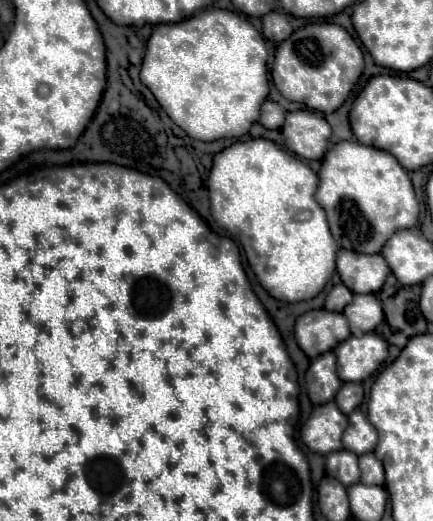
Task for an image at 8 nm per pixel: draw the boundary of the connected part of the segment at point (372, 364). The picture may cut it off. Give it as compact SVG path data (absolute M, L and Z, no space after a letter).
M378 334L350 336L334 348L338 376L342 382L362 382L370 378L388 356L388 342Z

